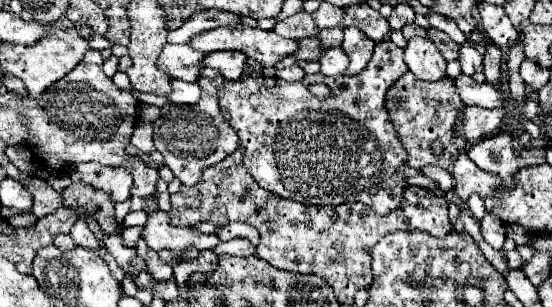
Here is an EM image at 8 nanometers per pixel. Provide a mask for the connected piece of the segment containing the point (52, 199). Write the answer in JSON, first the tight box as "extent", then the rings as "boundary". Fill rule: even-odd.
{"extent":[26,177,62,219],"boundary":[[[28,177],[26,179],[26,187],[34,199],[34,205],[32,205],[32,215],[36,219],[48,215],[48,213],[54,213],[60,205],[62,205],[62,197],[58,191],[54,191],[46,179],[40,179],[40,177]]]}

